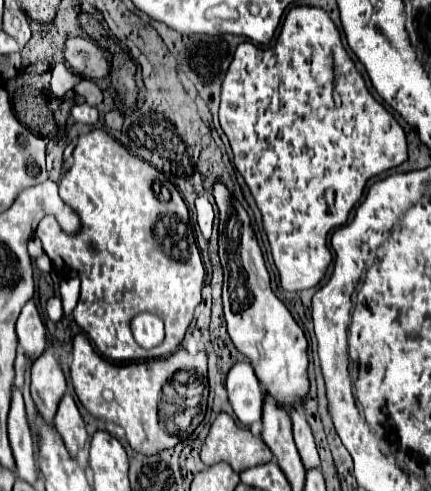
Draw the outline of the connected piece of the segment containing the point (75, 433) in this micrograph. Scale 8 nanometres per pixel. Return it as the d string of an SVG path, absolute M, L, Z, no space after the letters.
M64 394L60 404L58 404L58 412L54 418L54 426L58 430L58 434L62 436L70 456L74 458L88 442L88 434L84 428L84 422L80 418L80 412L76 408L76 402L70 394Z

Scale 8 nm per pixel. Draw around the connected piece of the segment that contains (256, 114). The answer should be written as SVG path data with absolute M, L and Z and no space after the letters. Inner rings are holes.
M294 6L294 8L292 8L292 10L290 10L290 12L288 12L288 16L286 16L286 20L284 20L284 26L282 26L282 32L280 32L280 38L278 38L278 40L276 40L276 44L274 44L274 46L272 46L272 48L268 48L268 50L262 50L262 48L256 48L256 46L254 46L254 44L250 44L250 42L242 42L242 44L240 44L240 46L238 46L238 48L236 48L236 54L234 54L234 60L232 60L232 64L230 64L230 68L228 68L228 74L226 74L226 78L224 78L224 82L222 82L222 102L220 102L220 126L222 126L222 130L224 130L224 134L226 134L226 136L228 136L228 142L230 142L230 148L232 148L232 152L234 152L234 166L236 166L236 168L238 168L238 172L240 172L240 174L242 174L242 176L244 176L244 180L246 180L246 184L248 184L248 188L250 188L250 192L252 192L252 196L254 196L254 202L256 202L256 206L258 206L258 208L260 208L260 214L262 214L262 224L264 224L264 230L266 230L266 236L268 236L268 242L270 242L270 250L272 250L272 258L274 258L274 264L276 264L276 268L278 268L278 274L280 274L280 286L282 286L282 288L284 288L284 290L288 290L288 292L300 292L300 290L306 290L306 288L312 288L312 286L316 286L316 284L318 284L318 282L320 282L320 280L322 280L322 278L324 278L324 274L326 274L326 268L328 268L328 264L330 264L330 262L332 262L332 254L330 254L330 250L328 250L328 246L326 246L326 236L328 236L328 232L330 232L330 230L332 230L332 228L336 228L336 226L342 226L342 224L344 224L344 222L346 222L346 220L348 220L348 214L350 214L350 210L352 210L352 206L354 206L354 204L356 204L356 202L358 202L358 200L360 200L360 198L362 198L362 192L364 192L364 188L366 188L366 184L368 184L368 180L370 180L370 178L374 178L374 176L378 176L378 174L382 174L382 172L386 172L386 170L390 170L390 168L394 168L394 166L400 166L400 164L402 164L402 162L404 162L404 160L406 160L406 158L408 158L408 148L406 148L406 136L404 136L404 130L402 130L402 128L400 128L400 124L398 124L398 122L396 122L396 120L394 120L394 116L392 116L392 114L390 114L390 112L388 112L388 110L386 110L386 108L384 108L384 106L382 106L382 104L380 104L380 102L376 102L376 100L374 100L374 96L372 96L372 94L370 94L370 92L368 92L368 88L366 88L366 84L364 84L364 78L362 78L362 74L360 74L360 72L358 72L358 76L356 76L356 74L354 74L354 72L356 72L356 66L354 66L354 62L352 62L352 58L350 58L350 56L348 56L348 54L346 54L346 50L344 50L344 46L342 46L342 40L340 40L340 32L338 32L338 28L336 28L336 26L334 26L334 22L332 22L332 20L330 20L330 16L328 16L328 14L326 14L326 12L324 12L324 10L322 10L322 8L312 8L312 6ZM334 90L336 90L336 92L338 92L338 94L340 94L340 98L342 98L342 106L340 106L340 108L336 108L336 106L334 106ZM330 188L332 188L332 190L334 190L334 200L326 200L326 190L330 190Z

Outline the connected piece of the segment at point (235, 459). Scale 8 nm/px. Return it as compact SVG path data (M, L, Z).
M220 412L212 422L200 458L206 466L228 462L234 472L270 462L274 456L262 438L254 436L246 426L238 426L232 416Z

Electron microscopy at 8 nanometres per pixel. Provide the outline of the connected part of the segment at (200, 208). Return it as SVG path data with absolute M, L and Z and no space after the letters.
M206 196L196 198L196 212L198 212L200 230L202 230L204 238L208 240L210 232L212 232L212 222L214 222L214 210L212 210L212 204L210 204L210 200Z

